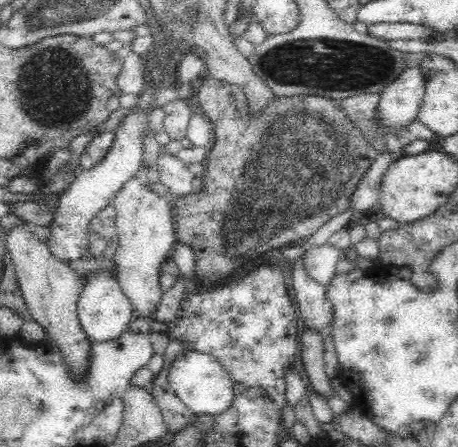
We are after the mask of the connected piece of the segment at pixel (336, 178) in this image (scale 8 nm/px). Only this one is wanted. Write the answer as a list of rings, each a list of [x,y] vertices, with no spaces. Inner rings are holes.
[[[204,74],[203,80],[200,88],[194,90],[189,95],[195,109],[210,121],[212,134],[215,137],[213,145],[209,147],[208,164],[204,166],[202,187],[199,192],[190,193],[183,198],[179,198],[177,201],[170,201],[170,204],[178,241],[190,245],[192,250],[194,250],[194,257],[196,258],[195,281],[203,285],[203,287],[211,288],[218,283],[226,281],[226,279],[230,279],[230,277],[234,278],[238,275],[238,273],[233,273],[233,271],[240,271],[240,275],[242,275],[242,267],[250,259],[253,259],[252,265],[255,266],[269,263],[269,254],[273,252],[269,252],[270,249],[278,248],[283,253],[287,248],[301,244],[303,240],[298,242],[299,239],[307,239],[309,235],[318,231],[319,227],[328,223],[332,217],[338,215],[338,213],[342,213],[342,211],[346,211],[351,206],[351,197],[356,186],[360,183],[364,174],[368,172],[368,169],[370,169],[380,151],[376,150],[372,142],[362,133],[362,130],[358,129],[352,123],[352,120],[345,113],[345,109],[339,105],[340,101],[338,100],[316,95],[312,96],[310,94],[275,96],[262,111],[254,113],[249,108],[246,94],[240,91],[240,89],[236,89],[234,85],[216,80]],[[231,94],[236,96],[236,101],[229,99]]]

